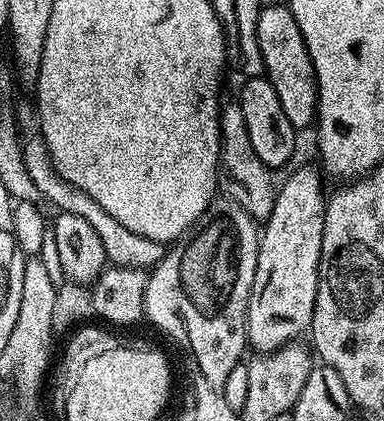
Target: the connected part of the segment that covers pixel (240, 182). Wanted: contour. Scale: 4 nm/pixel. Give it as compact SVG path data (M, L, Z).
M226 102L221 109L221 169L219 172L219 187L228 198L234 199L252 219L264 221L269 218L271 209L275 205L277 187L273 183L274 172L263 161L251 146L251 136L247 134L247 121L243 121L243 109L240 102Z

